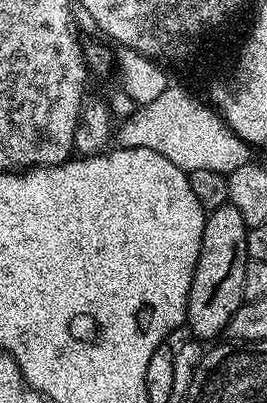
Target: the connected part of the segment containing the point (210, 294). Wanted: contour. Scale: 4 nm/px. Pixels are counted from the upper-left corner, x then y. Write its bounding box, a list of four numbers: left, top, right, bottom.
[187,205,248,339]

